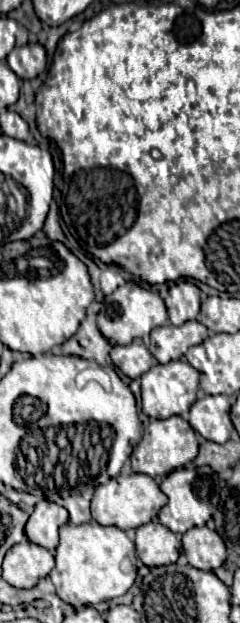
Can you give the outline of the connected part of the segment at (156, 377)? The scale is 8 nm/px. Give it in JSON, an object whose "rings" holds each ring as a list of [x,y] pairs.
{"rings":[[[172,360],[168,364],[154,364],[142,376],[142,412],[150,418],[170,418],[174,414],[186,414],[197,400],[200,372],[188,362]]]}

